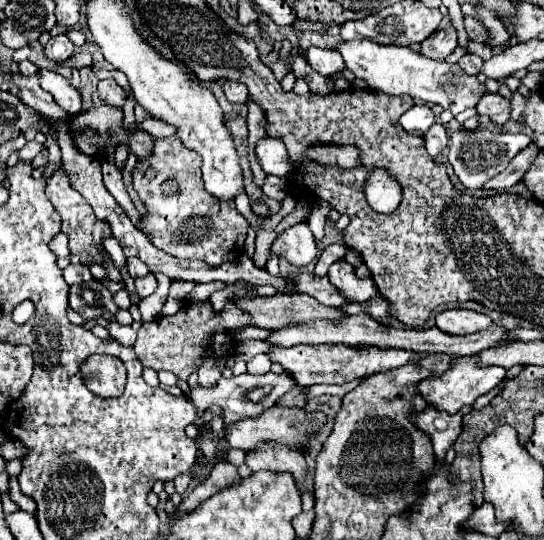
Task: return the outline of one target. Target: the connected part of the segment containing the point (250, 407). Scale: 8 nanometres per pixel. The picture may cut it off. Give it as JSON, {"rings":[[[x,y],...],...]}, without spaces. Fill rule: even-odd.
{"rings":[[[267,373],[267,375],[231,375],[231,377],[221,377],[213,387],[203,387],[203,385],[195,385],[189,387],[189,391],[185,393],[185,397],[191,401],[191,405],[197,409],[197,413],[205,413],[209,407],[217,405],[225,411],[225,425],[233,425],[235,421],[243,419],[243,417],[255,417],[259,413],[263,413],[267,407],[275,405],[287,391],[291,391],[297,383],[291,381],[291,377],[281,375],[277,377],[275,373]]]}

